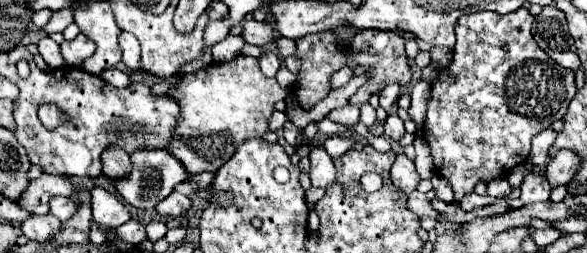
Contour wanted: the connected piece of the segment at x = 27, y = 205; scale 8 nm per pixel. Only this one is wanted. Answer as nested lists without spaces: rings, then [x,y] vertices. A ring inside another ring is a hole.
[[[42,174],[40,178],[36,178],[28,184],[28,188],[20,194],[16,204],[20,204],[20,208],[24,208],[32,214],[46,214],[48,200],[52,196],[72,196],[74,190],[76,190],[76,186],[70,182],[70,178]]]

